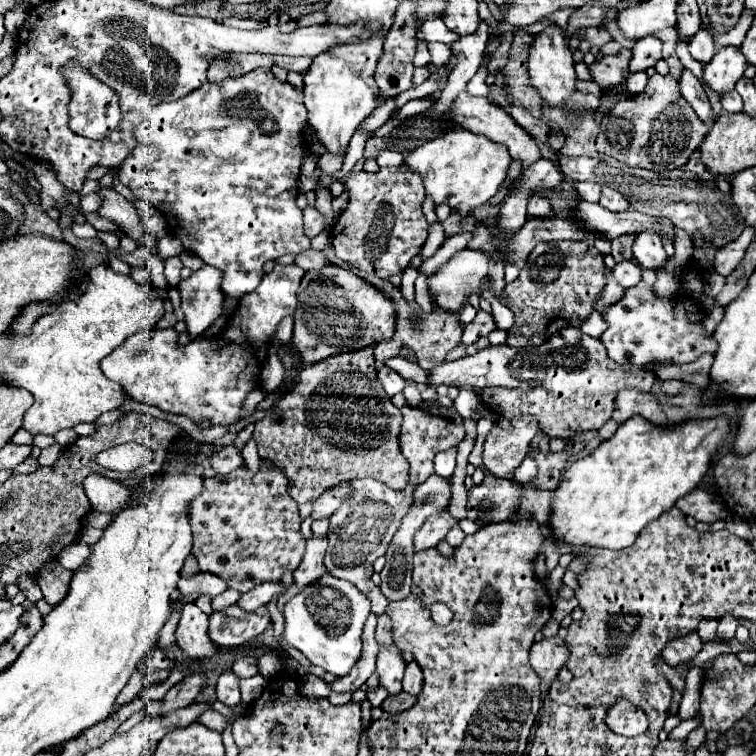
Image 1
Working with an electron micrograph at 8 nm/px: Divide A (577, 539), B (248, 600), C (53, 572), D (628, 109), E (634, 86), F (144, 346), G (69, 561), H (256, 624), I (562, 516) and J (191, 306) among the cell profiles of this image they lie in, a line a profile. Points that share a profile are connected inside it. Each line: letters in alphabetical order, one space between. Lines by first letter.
A I
B
C
D
E
F
G
H
J

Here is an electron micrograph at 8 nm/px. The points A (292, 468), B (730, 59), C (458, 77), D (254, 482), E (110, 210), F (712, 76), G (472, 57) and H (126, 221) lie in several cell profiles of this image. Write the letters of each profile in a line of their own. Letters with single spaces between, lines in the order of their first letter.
A
B F
C G
D
E H

